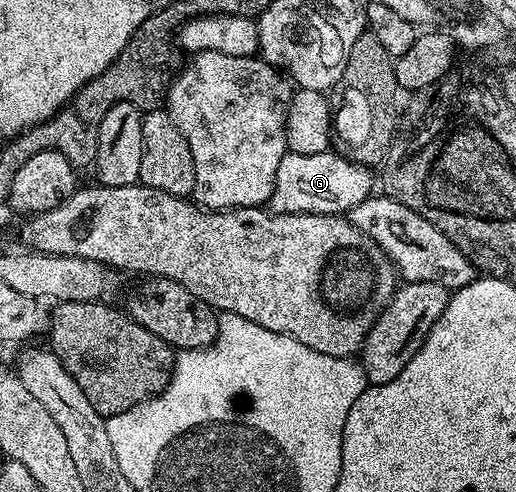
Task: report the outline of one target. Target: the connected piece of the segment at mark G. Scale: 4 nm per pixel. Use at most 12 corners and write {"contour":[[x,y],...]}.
{"contour":[[339,152],[285,153],[274,214],[339,214],[373,193]]}

